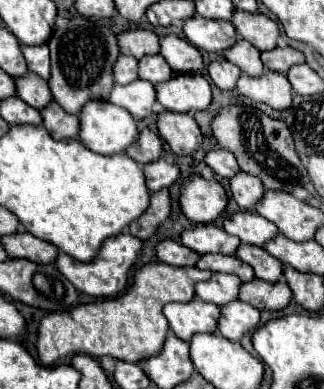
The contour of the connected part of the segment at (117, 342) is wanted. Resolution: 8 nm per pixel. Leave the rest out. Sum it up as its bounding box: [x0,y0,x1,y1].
[38,263,210,365]

